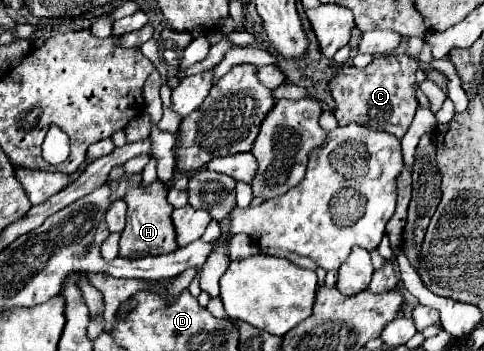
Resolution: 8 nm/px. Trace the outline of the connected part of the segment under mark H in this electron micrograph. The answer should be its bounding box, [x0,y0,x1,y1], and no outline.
[120,180,178,258]

